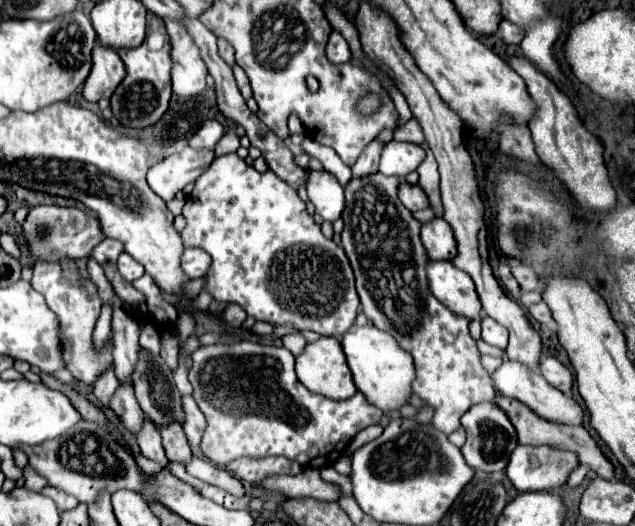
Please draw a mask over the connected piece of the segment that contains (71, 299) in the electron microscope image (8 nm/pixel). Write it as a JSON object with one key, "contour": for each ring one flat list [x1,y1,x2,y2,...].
{"contour":[[38,262,38,264,34,264,32,288,36,288,36,292,40,292,46,298,46,304,58,316,62,360,66,364,66,370,70,370,76,380,82,380,86,384,94,384,94,380,98,380,98,376,104,370,112,368,112,334,108,336,108,340,104,342,104,346,100,350,96,348,96,344,92,340,96,320,100,316,100,306,102,306,96,284,92,284,90,278,82,278,80,282,72,282,62,274,60,264]]}

